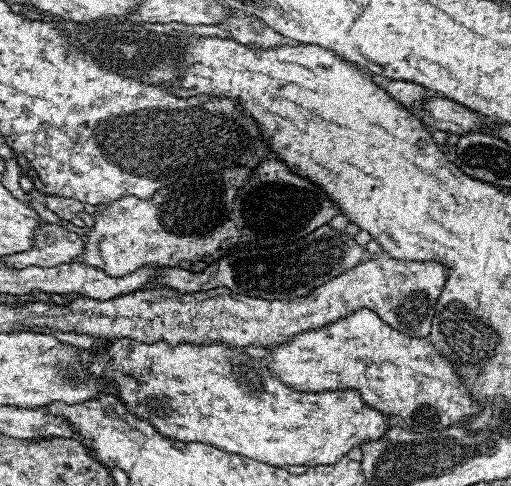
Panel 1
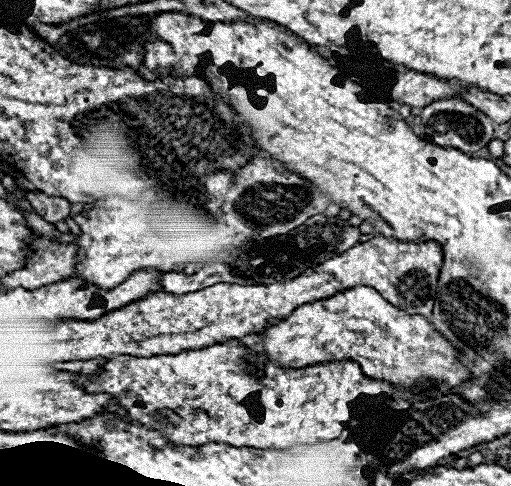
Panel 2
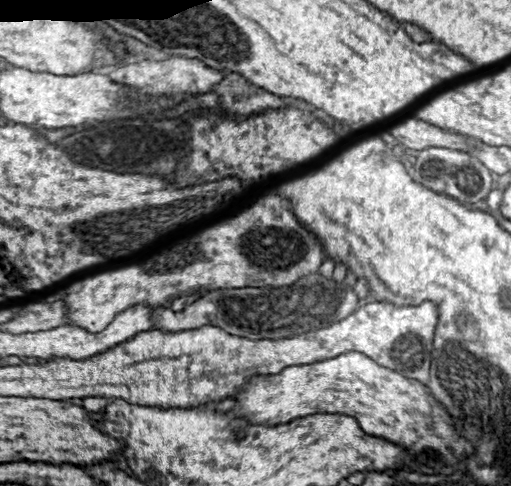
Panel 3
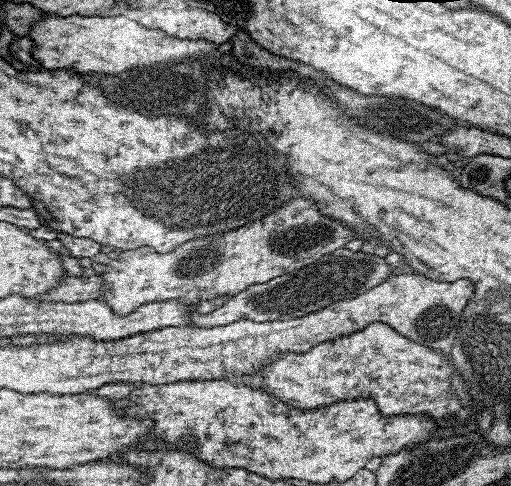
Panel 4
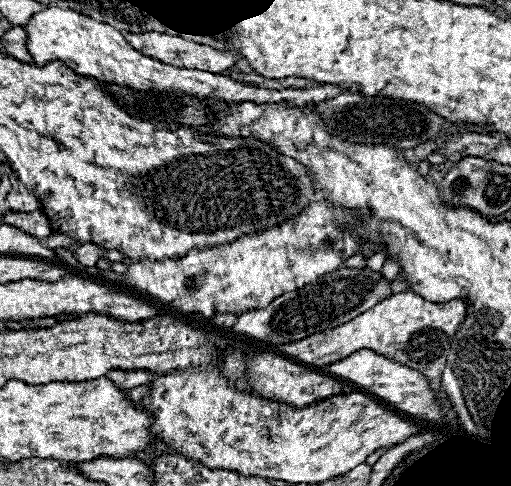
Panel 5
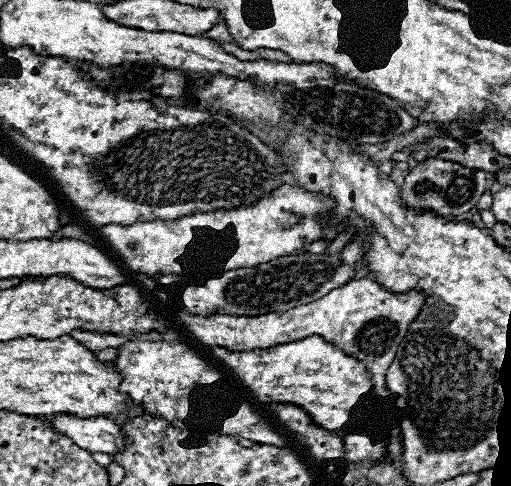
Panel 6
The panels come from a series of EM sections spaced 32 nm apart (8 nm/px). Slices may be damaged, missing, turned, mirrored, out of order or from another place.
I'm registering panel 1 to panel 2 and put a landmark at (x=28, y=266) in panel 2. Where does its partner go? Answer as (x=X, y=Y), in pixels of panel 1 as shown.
(x=42, y=248)

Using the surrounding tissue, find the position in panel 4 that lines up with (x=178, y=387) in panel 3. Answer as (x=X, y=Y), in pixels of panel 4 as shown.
(x=210, y=365)

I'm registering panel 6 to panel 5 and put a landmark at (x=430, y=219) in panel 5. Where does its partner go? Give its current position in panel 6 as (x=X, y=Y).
(x=391, y=213)

